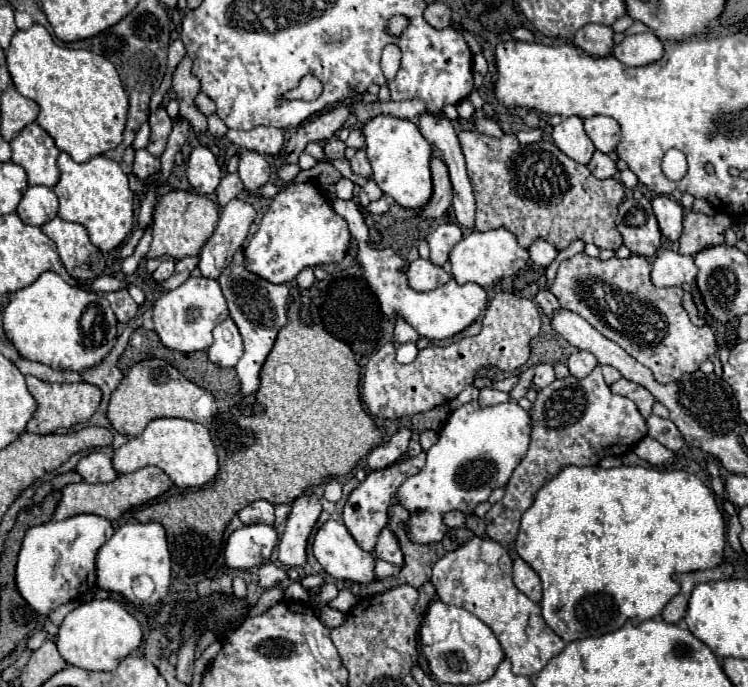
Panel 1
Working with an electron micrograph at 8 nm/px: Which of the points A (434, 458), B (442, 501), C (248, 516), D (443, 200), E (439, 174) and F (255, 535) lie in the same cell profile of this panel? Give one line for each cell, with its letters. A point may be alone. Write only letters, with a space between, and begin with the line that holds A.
A B
C
D E
F

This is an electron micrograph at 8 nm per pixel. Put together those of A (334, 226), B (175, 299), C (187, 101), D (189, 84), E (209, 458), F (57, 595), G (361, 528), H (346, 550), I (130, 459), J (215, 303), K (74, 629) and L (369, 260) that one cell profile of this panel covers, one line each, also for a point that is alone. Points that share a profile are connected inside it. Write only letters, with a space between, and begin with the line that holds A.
A
B J
C D
E I
F
G
H
K
L

